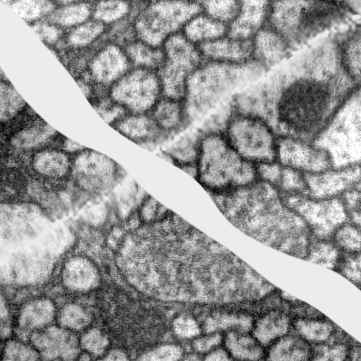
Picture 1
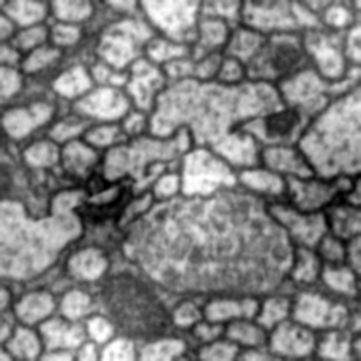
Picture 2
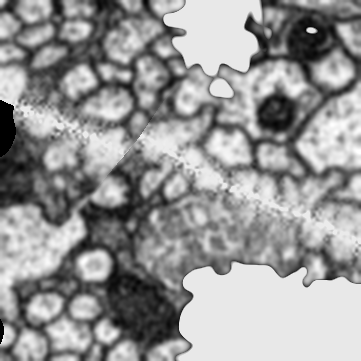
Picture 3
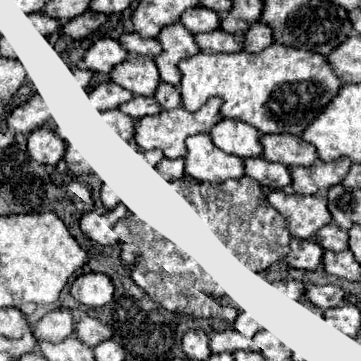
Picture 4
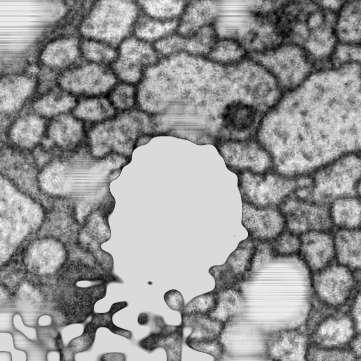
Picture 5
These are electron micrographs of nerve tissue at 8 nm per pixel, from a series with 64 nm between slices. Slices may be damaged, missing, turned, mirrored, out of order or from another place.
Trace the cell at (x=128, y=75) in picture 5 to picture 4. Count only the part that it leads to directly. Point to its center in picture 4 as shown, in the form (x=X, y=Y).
(x=177, y=44)

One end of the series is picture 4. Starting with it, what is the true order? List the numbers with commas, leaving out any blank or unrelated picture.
4, 1, 3, 2, 5

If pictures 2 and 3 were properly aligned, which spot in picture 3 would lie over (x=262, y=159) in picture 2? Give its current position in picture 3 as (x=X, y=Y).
(x=248, y=157)

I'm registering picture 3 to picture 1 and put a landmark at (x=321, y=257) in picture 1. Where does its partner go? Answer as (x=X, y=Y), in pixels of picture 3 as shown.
(x=318, y=271)

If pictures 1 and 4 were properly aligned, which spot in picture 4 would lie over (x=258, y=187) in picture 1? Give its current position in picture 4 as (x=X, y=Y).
(x=237, y=182)

